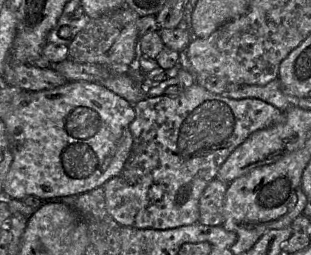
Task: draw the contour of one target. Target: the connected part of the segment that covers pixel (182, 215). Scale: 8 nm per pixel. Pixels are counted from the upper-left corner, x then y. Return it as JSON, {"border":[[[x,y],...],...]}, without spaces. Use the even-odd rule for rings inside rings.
{"border":[[[193,83],[178,96],[145,98],[134,105],[135,118],[129,128],[133,137],[130,155],[121,172],[103,186],[106,209],[121,226],[165,230],[191,225],[199,220],[200,197],[233,150],[253,132],[284,120],[284,112],[254,98],[230,99]]]}

